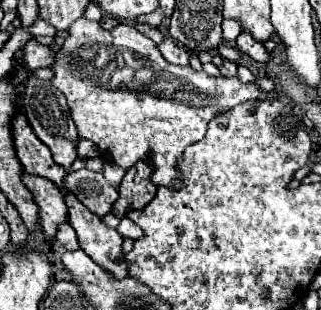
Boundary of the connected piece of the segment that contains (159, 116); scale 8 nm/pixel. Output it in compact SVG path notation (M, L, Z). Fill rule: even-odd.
M85 17L77 19L71 25L69 37L59 51L53 71L55 77L51 81L65 93L79 137L93 141L109 163L115 163L123 169L129 169L141 159L151 159L155 167L153 183L169 187L181 185L181 181L177 179L177 161L181 159L187 145L197 143L205 137L207 125L213 117L217 117L217 113L225 113L239 103L279 97L277 91L261 91L255 81L241 83L237 77L211 77L205 71L191 69L189 65L173 65L165 61L157 45L135 27L119 23L115 29L105 31L97 21L89 21Z

